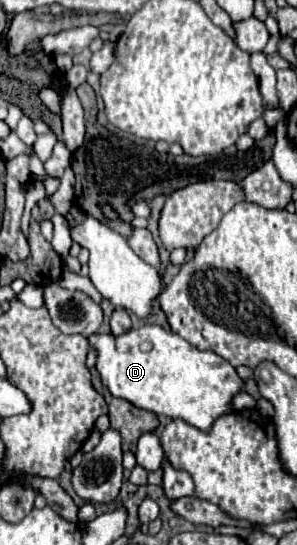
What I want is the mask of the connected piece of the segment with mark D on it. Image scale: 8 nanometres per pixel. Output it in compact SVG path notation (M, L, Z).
M146 324L118 338L112 334L92 334L88 340L98 352L96 368L112 396L172 420L182 418L202 432L208 432L220 416L234 412L232 400L244 390L244 380L228 360L210 350L198 350L188 340L160 326Z

